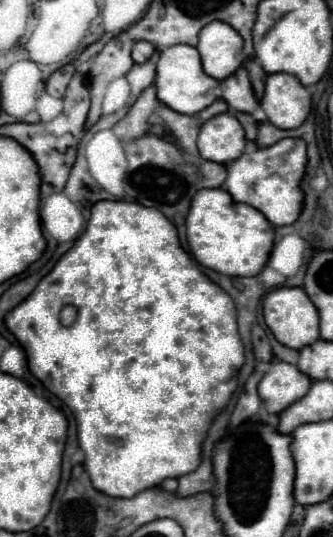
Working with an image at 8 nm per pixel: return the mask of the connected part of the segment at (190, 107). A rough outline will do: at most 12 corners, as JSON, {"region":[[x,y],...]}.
{"region":[[177,44],[157,62],[157,98],[197,114],[219,82],[203,72],[195,46]]}

